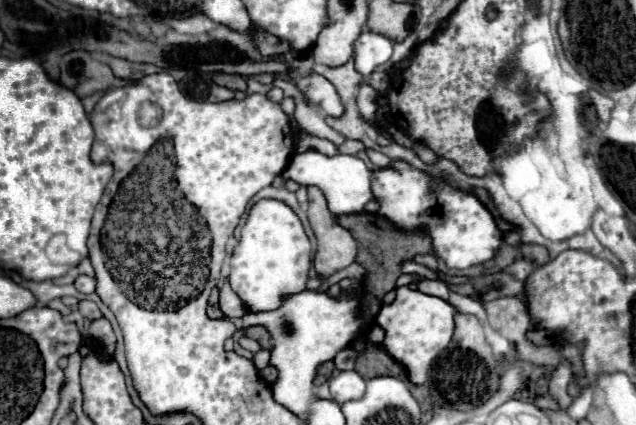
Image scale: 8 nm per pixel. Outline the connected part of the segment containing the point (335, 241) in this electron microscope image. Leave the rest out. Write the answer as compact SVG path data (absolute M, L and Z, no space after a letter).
M308 187L308 201L308 221L318 241L314 269L320 279L328 279L332 273L354 263L358 245L350 231L336 223L336 217L330 213L324 193L318 187Z

